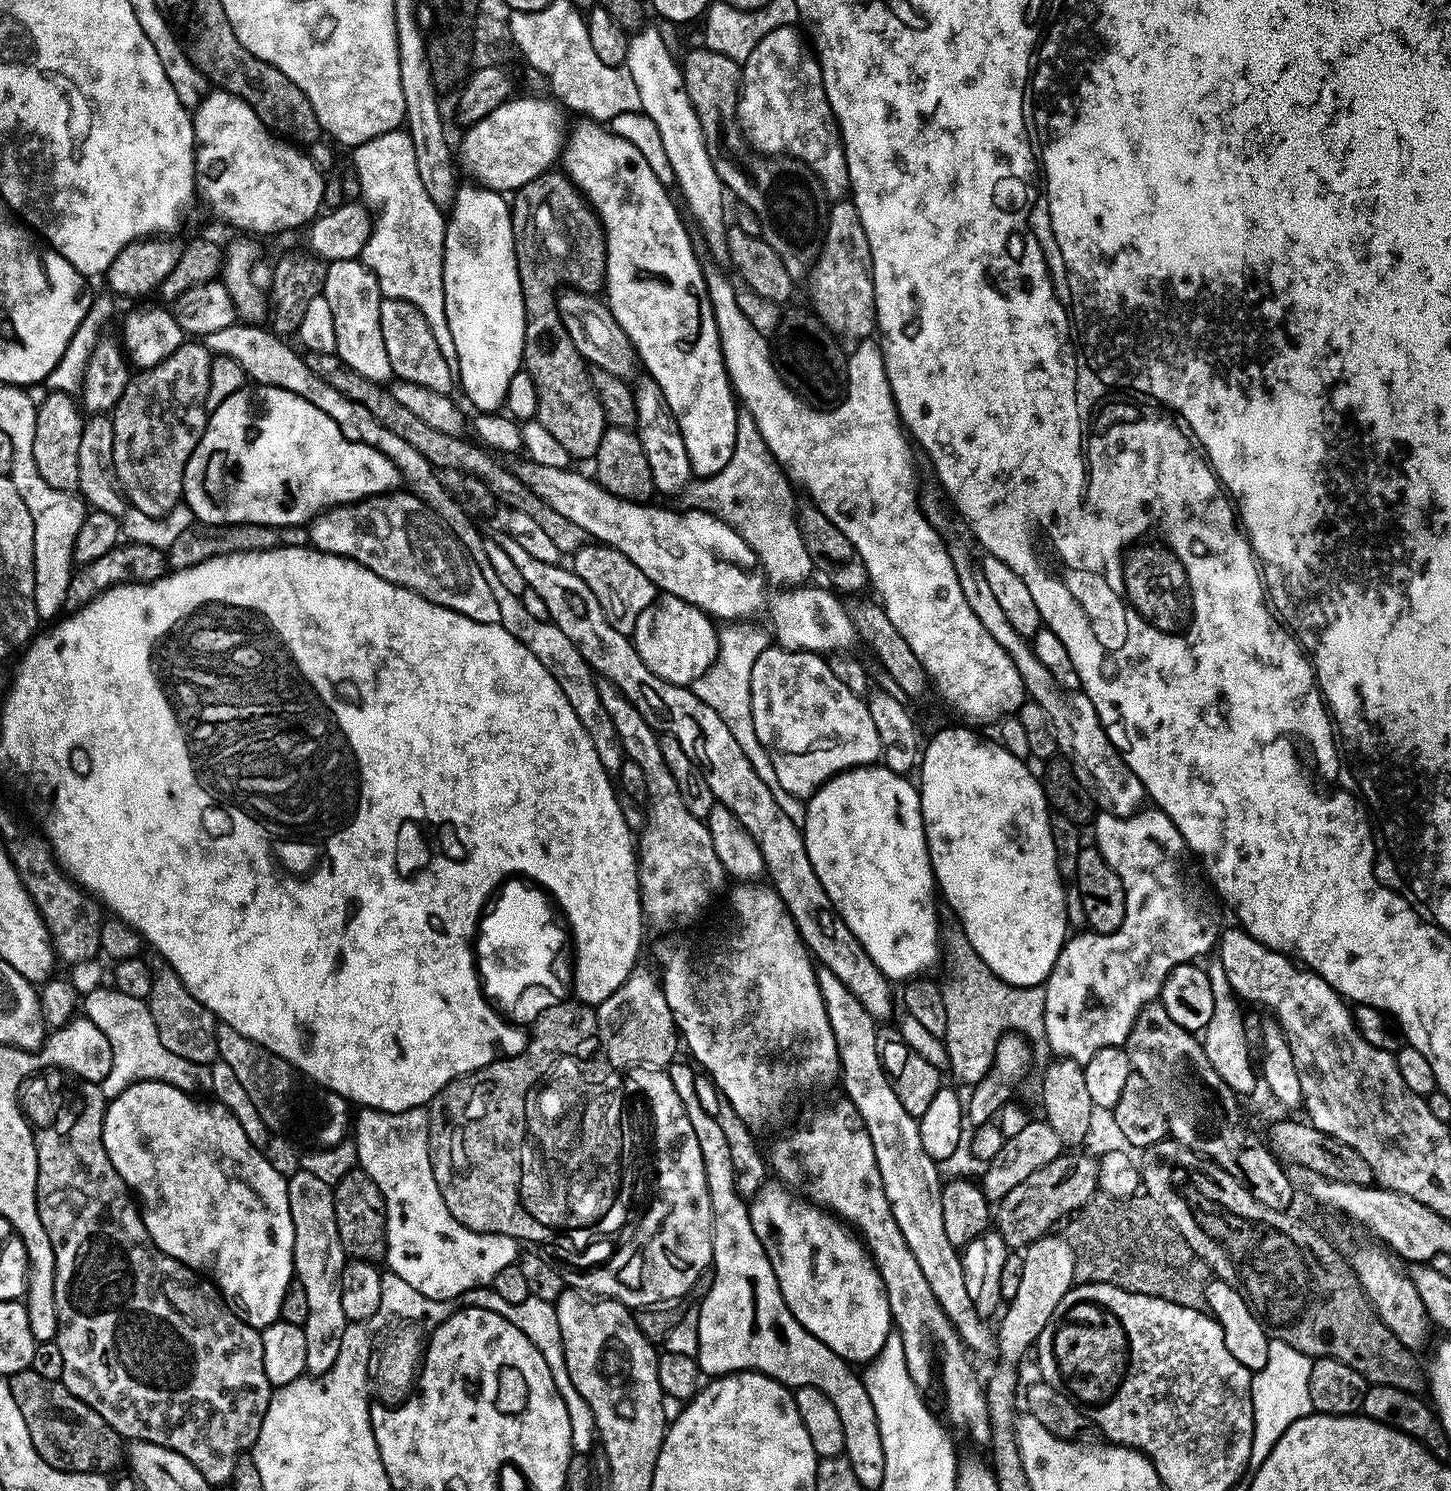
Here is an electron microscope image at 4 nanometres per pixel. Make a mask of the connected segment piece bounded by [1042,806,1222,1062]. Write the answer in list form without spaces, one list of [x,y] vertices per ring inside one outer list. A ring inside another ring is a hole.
[[[1155,806],[1141,807],[1130,816],[1115,816],[1097,811],[1091,821],[1094,846],[1106,858],[1110,870],[1118,874],[1124,887],[1126,910],[1122,926],[1116,932],[1084,930],[1081,936],[1069,935],[1042,987],[1046,994],[1046,1038],[1049,1053],[1057,1057],[1085,1062],[1103,1047],[1121,1047],[1127,1040],[1138,1014],[1159,997],[1162,986],[1179,964],[1199,961],[1208,951],[1215,949],[1222,931],[1216,917],[1216,904],[1209,881],[1188,849],[1178,826],[1168,815]]]

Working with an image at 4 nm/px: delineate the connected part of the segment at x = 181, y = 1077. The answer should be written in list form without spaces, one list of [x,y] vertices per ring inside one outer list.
[[[107,987],[94,989],[85,1000],[84,997],[82,1000],[83,1015],[92,1020],[94,1026],[98,1026],[98,1030],[102,1030],[102,1034],[106,1034],[106,1038],[110,1038],[110,1050],[114,1050],[114,1062],[110,1066],[110,1074],[106,1074],[106,1078],[99,1083],[100,1089],[104,1092],[105,1101],[113,1100],[115,1096],[122,1094],[122,1090],[126,1090],[143,1080],[166,1082],[170,1086],[189,1094],[211,1093],[211,1067],[198,1062],[190,1062],[186,1058],[178,1058],[178,1054],[166,1050],[166,1046],[162,1046],[162,1038],[158,1038],[158,1030],[154,1026],[154,1018],[150,1014],[147,1003],[138,998],[130,998],[130,994],[122,994],[116,991],[115,987]]]

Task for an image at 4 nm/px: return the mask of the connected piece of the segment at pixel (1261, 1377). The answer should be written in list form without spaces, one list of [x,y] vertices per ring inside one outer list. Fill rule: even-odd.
[[[1275,1338],[1269,1339],[1266,1366],[1262,1366],[1262,1370],[1255,1373],[1252,1377],[1254,1434],[1252,1435],[1252,1449],[1250,1450],[1250,1458],[1248,1459],[1247,1466],[1249,1473],[1256,1472],[1262,1466],[1262,1462],[1270,1454],[1270,1450],[1276,1445],[1278,1438],[1282,1438],[1282,1434],[1286,1430],[1290,1430],[1290,1426],[1294,1426],[1294,1422],[1298,1422],[1298,1418],[1313,1415],[1312,1403],[1310,1402],[1311,1369],[1312,1360],[1302,1355],[1298,1350],[1294,1350],[1294,1346],[1290,1346],[1286,1342]]]

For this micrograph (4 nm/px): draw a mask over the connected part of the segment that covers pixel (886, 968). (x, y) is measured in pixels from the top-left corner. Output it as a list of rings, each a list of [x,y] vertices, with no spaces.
[[[883,763],[864,764],[860,768],[848,768],[845,772],[831,776],[817,792],[807,797],[808,809],[804,812],[802,819],[802,831],[806,842],[806,854],[810,858],[810,866],[814,866],[814,874],[818,874],[818,882],[826,890],[830,902],[835,906],[837,914],[846,922],[850,934],[858,938],[858,942],[870,954],[874,966],[882,970],[882,974],[887,976],[889,981],[907,982],[913,978],[924,974],[927,968],[932,968],[942,956],[942,944],[940,939],[940,918],[938,915],[938,889],[936,886],[936,876],[932,873],[932,859],[928,853],[928,843],[924,833],[924,819],[920,809],[920,789],[915,783],[908,781],[907,775],[885,768]]]

